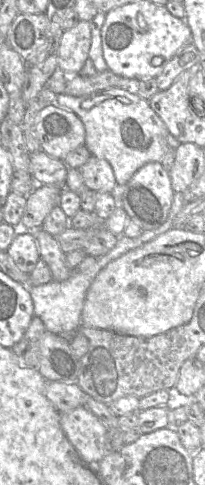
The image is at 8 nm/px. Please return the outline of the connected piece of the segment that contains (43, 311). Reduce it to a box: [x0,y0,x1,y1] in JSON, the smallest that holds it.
[27,193,185,337]

